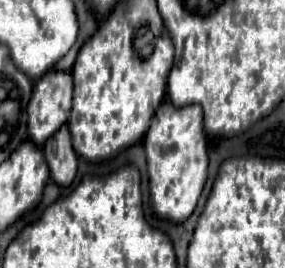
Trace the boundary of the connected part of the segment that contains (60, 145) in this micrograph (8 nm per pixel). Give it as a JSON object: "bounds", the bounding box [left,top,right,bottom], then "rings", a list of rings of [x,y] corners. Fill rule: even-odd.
{"bounds":[43,126,77,186],"rings":[[[61,126],[47,142],[43,152],[47,154],[47,164],[51,170],[51,178],[61,184],[69,186],[77,172],[77,154],[71,144],[71,132],[67,126]]]}

